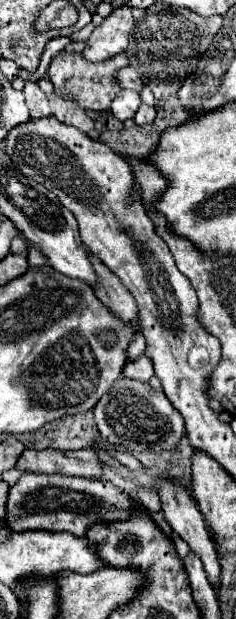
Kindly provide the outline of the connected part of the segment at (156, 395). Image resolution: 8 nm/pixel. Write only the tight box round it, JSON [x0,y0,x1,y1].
[94,378,184,454]

